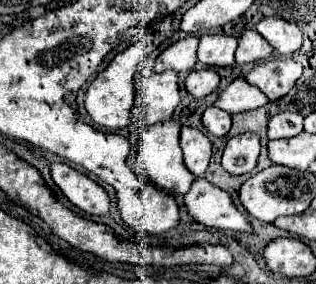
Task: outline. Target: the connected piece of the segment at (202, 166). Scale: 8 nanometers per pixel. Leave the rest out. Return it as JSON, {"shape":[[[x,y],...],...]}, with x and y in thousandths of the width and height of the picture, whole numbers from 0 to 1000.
{"shape":[[[582,444],[576,472],[570,472],[570,514],[582,535],[582,577],[589,592],[620,620],[646,620],[665,549],[671,549],[671,507],[652,486],[652,472],[639,472],[627,451],[601,451]]]}

